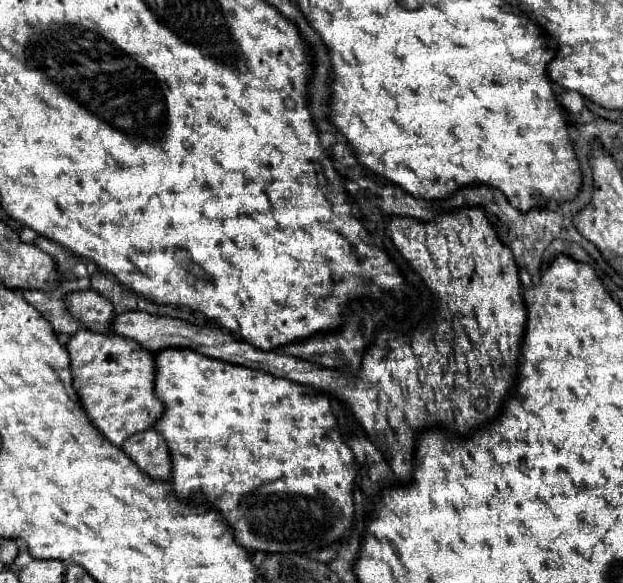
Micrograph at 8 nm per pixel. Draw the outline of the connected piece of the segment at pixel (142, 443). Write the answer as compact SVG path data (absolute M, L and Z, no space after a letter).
M155 430L129 436L121 450L153 480L169 480L169 454L163 438Z

